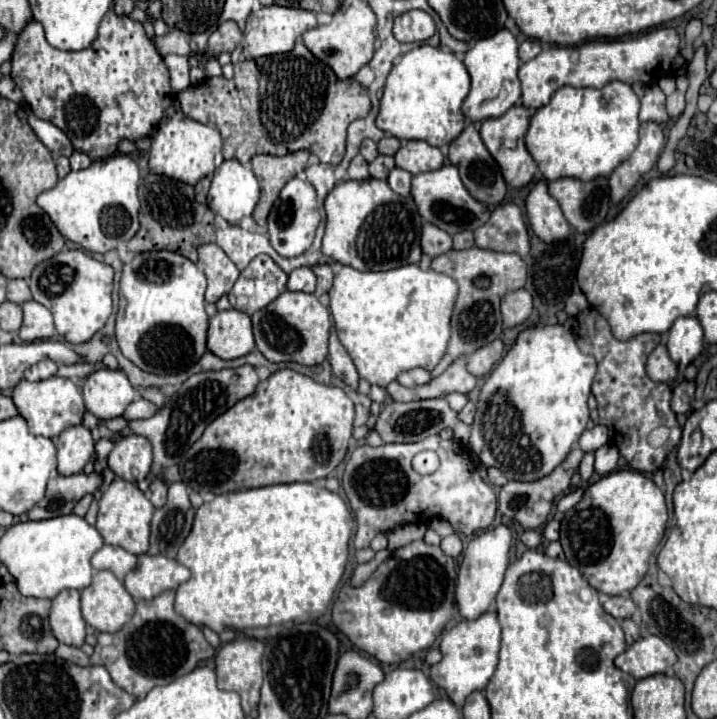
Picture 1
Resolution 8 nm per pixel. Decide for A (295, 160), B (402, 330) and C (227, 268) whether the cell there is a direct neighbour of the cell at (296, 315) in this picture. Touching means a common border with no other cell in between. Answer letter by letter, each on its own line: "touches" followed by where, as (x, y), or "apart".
A: apart
B: touches (329, 314)
C: apart

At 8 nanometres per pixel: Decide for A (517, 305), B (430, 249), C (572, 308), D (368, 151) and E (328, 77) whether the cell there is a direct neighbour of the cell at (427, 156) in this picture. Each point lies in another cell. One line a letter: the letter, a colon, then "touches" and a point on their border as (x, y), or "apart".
A: apart
B: apart
C: apart
D: apart
E: apart

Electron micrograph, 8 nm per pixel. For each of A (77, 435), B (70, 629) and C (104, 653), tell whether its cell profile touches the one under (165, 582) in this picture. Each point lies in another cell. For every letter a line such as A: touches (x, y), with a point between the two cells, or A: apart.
A: apart
B: apart
C: touches (156, 595)

